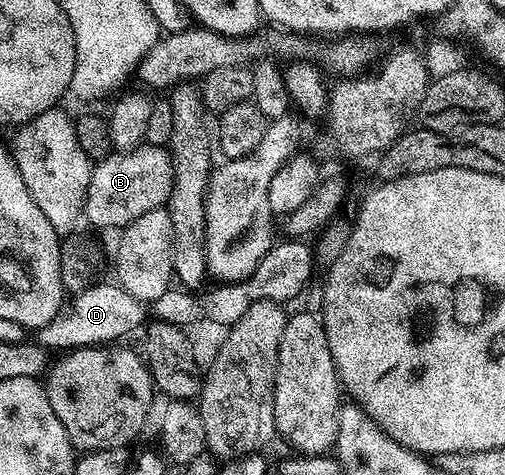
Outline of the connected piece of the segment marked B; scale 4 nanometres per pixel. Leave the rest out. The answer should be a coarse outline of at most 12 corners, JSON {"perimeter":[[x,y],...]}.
{"perimeter":[[142,143],[94,164],[83,217],[120,231],[168,206],[168,148]]}

